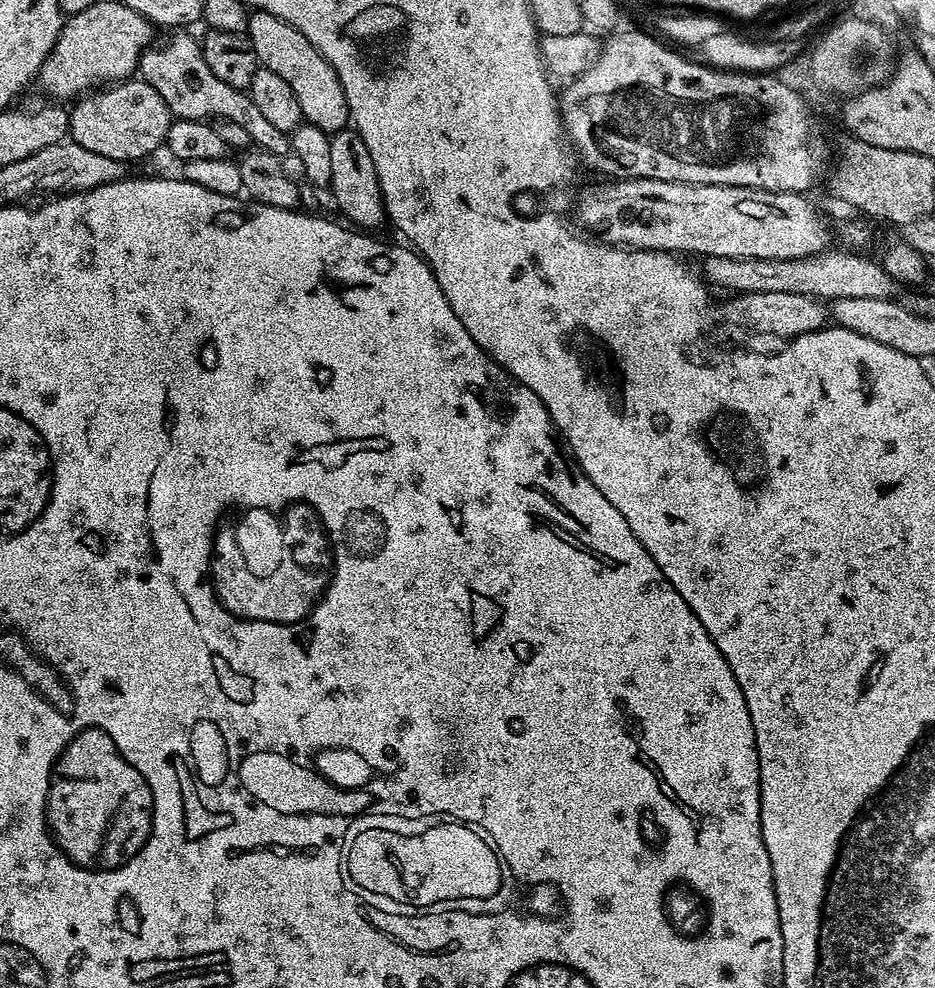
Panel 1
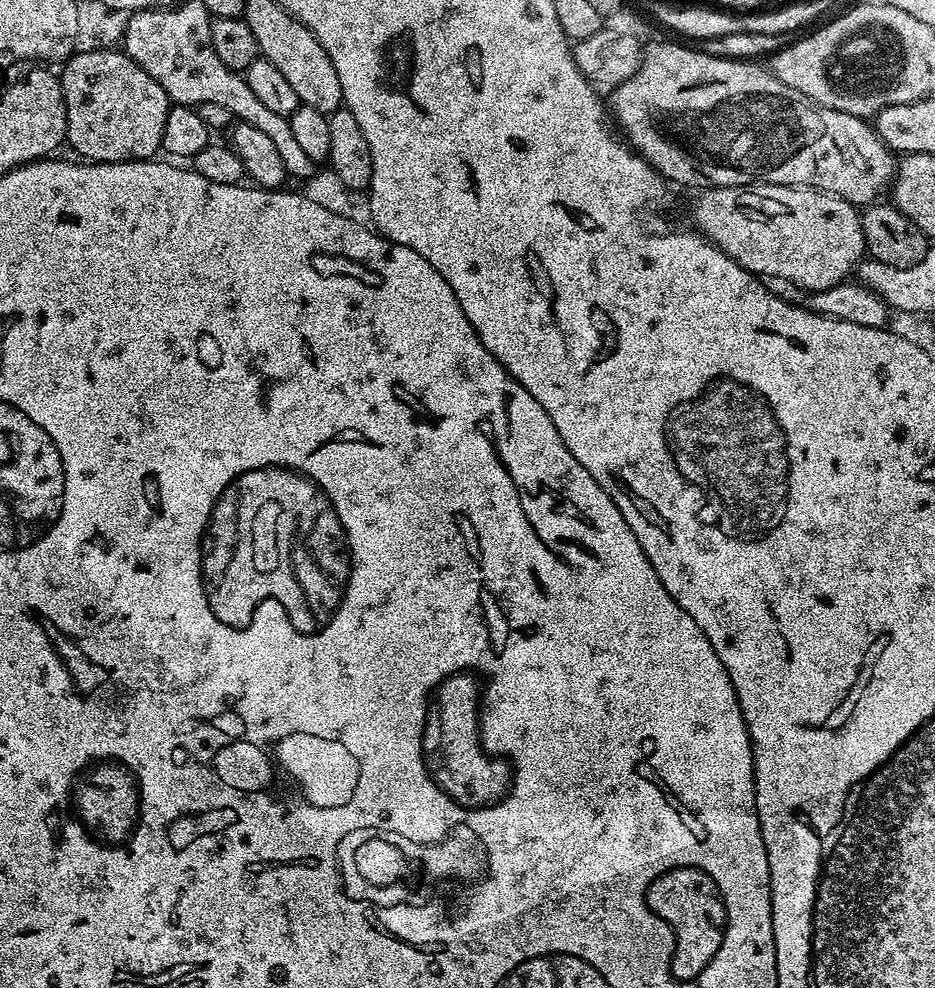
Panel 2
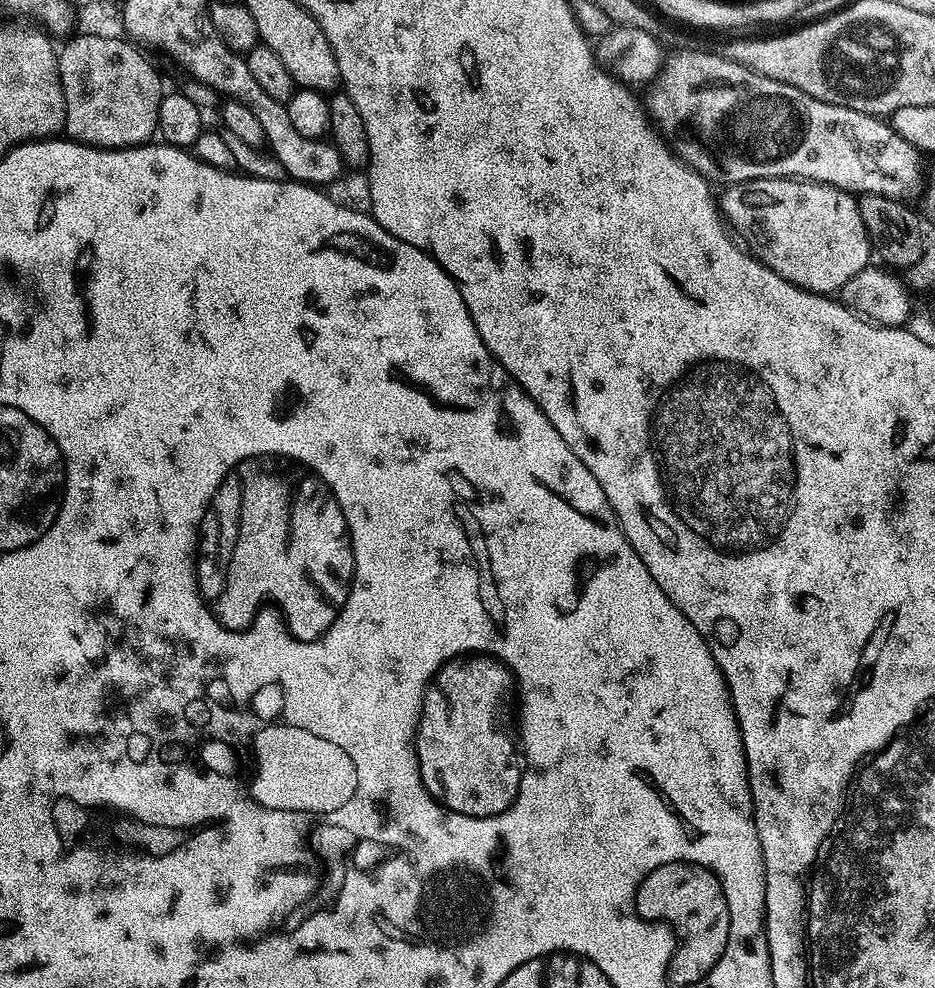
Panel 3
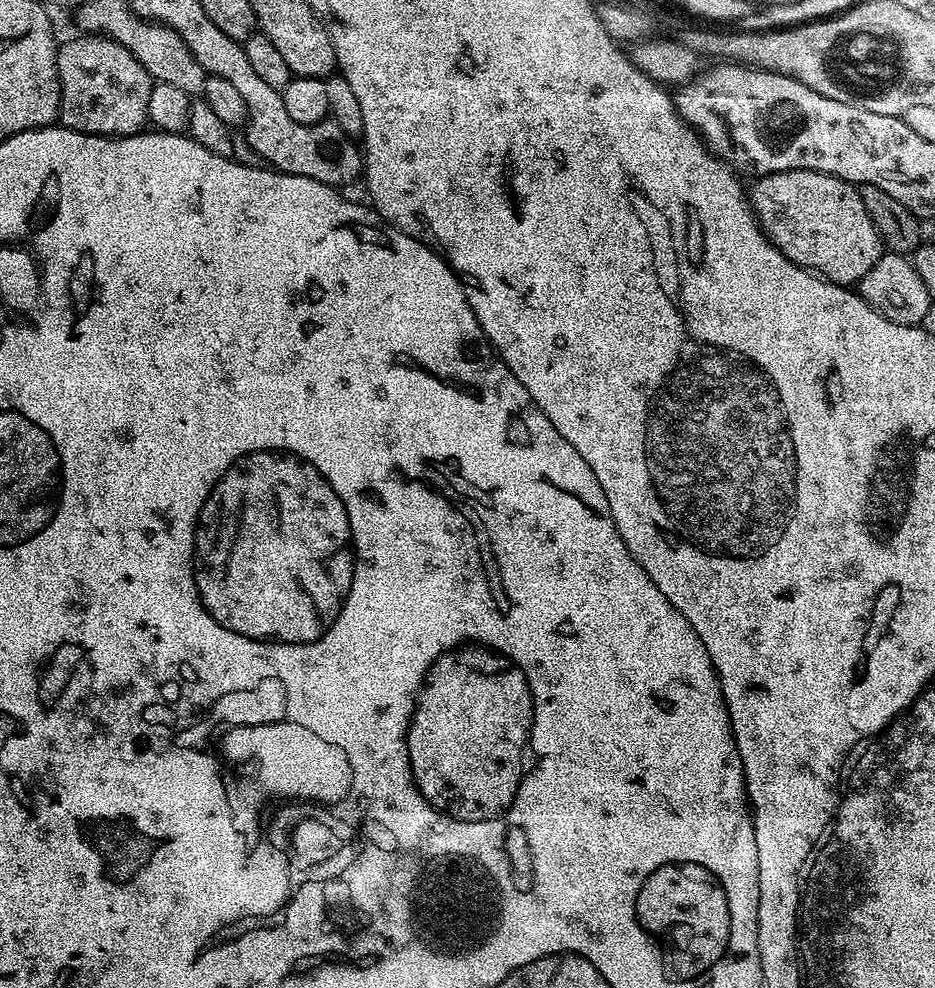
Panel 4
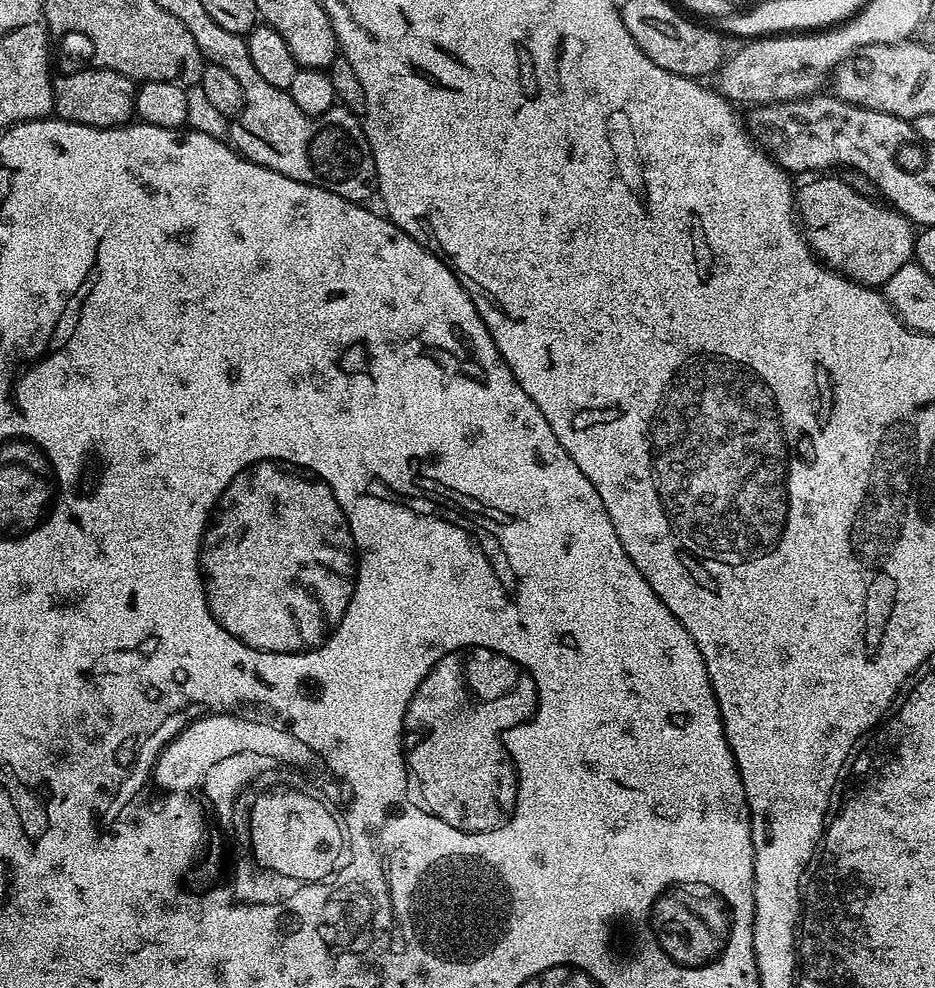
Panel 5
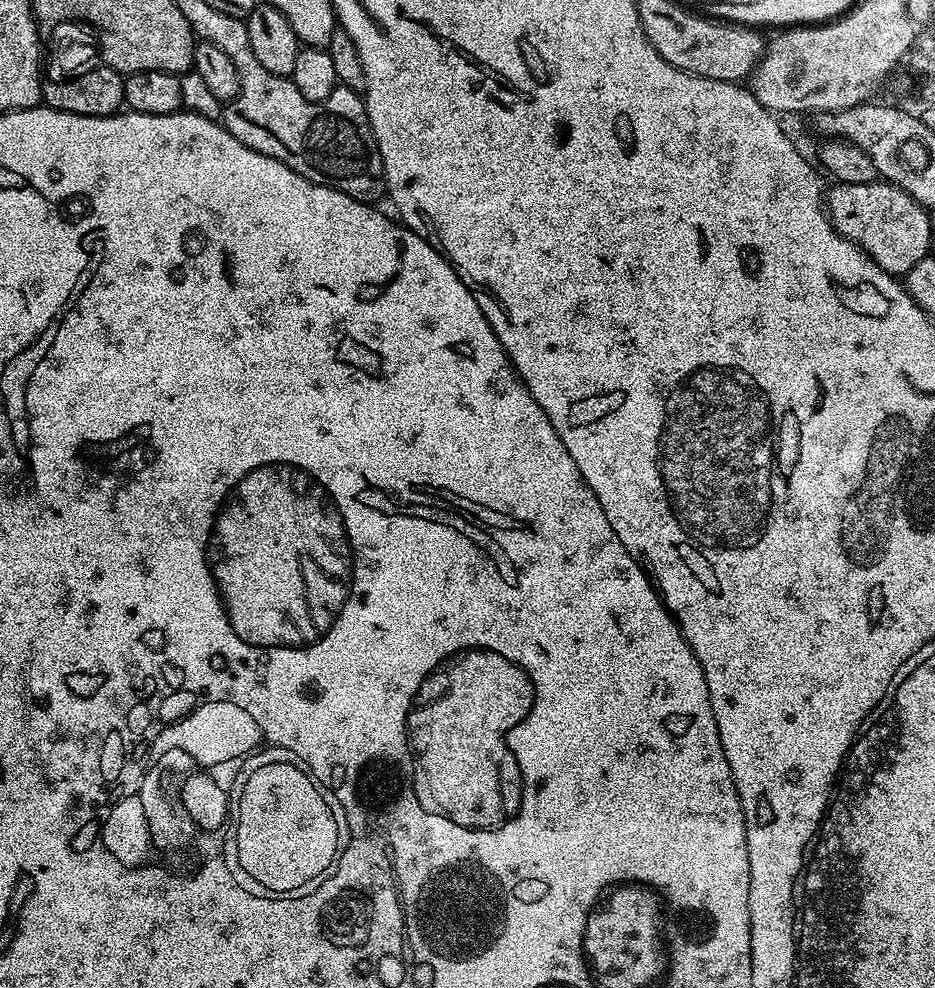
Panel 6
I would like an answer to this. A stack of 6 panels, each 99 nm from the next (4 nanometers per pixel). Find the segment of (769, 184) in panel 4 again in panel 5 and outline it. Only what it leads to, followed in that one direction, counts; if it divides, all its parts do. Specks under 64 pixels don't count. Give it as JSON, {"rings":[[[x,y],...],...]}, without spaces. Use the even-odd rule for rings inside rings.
{"rings":[[[835,175],[809,179],[812,180],[809,184],[795,189],[794,204],[808,247],[817,260],[855,284],[865,284],[867,288],[882,286],[890,274],[902,270],[902,266],[913,259],[914,225],[887,203],[871,200],[863,191],[848,185],[844,178],[835,180],[832,176]]]}

